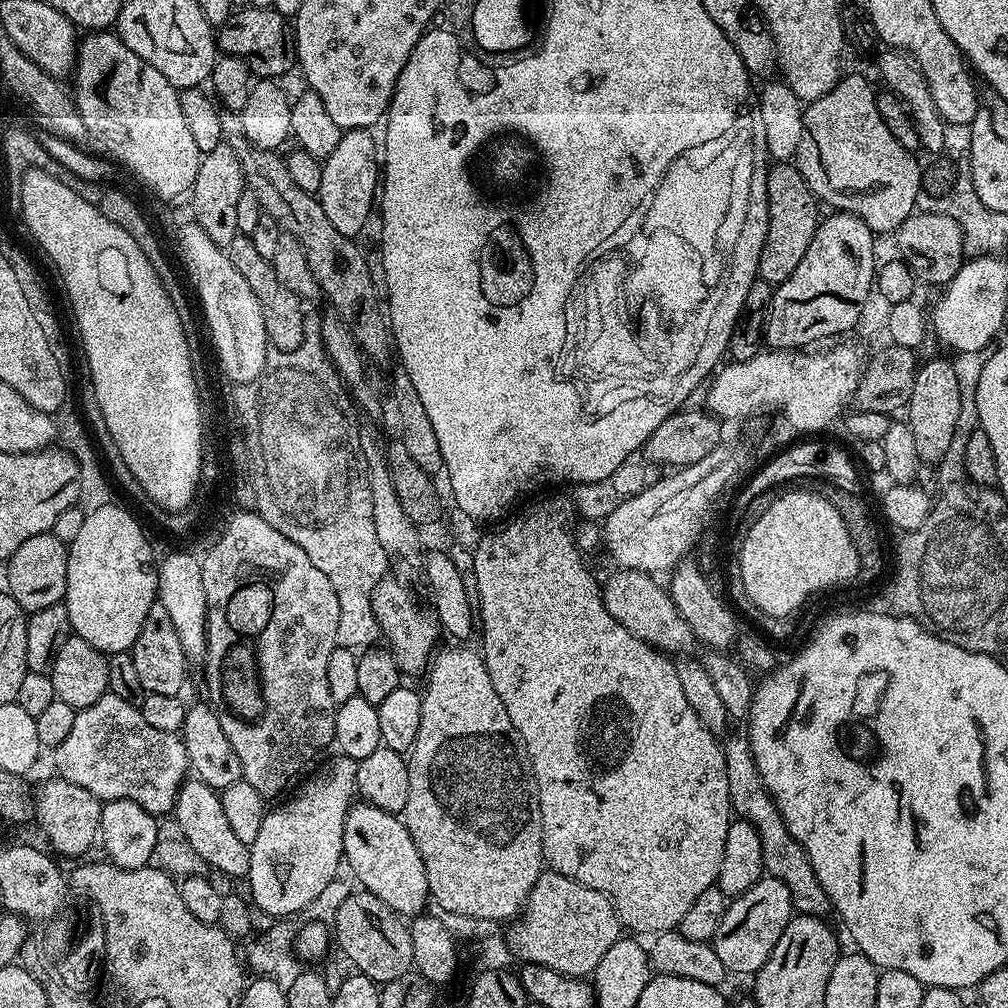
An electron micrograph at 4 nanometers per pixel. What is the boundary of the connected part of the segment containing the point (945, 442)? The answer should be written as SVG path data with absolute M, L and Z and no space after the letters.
M928 360L919 365L914 378L914 394L906 409L906 422L914 430L914 446L918 446L921 461L939 462L950 450L954 426L958 426L958 410L962 397L958 394L958 374L954 374L952 360Z

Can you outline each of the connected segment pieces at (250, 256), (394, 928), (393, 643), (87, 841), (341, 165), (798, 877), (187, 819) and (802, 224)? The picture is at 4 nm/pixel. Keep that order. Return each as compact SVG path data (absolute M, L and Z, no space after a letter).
M238 234L234 242L226 249L230 262L234 262L234 270L246 278L250 290L254 290L254 298L258 298L258 306L262 306L262 322L266 322L268 343L277 352L293 352L304 344L303 316L305 305L297 293L291 292L282 284L281 279L275 274L272 261L262 258L258 254L251 235Z
M355 890L336 908L336 917L331 927L334 929L334 944L344 951L344 956L353 964L361 976L369 976L375 984L383 986L402 974L413 971L414 946L412 929L405 917L399 916L382 898L363 890Z
M392 579L380 581L380 586L374 593L372 609L379 622L381 635L401 673L416 674L429 665L431 654L437 647L436 640L440 638L440 630L433 617L426 610L426 613L420 610L415 594L402 581Z
M53 778L46 781L40 789L37 787L34 792L35 823L40 823L45 838L52 843L51 851L57 857L80 856L92 843L97 843L101 807L102 801L90 794L90 790L82 790L82 786L74 786L74 782L69 780Z
M349 128L341 131L338 146L322 161L322 186L318 199L326 218L341 232L353 238L365 231L378 200L378 181L382 168L378 163L378 140L367 128Z
M747 735L732 736L722 744L724 761L726 762L726 782L730 786L730 802L733 813L739 819L748 820L758 830L758 838L762 838L762 858L767 875L786 882L792 895L793 909L801 916L819 916L828 918L833 915L832 900L822 890L822 882L818 882L818 874L814 874L814 866L810 866L804 848L786 830L786 822L778 810L778 806L768 793L768 787L758 774L758 766L752 757L752 748L748 745Z
M195 778L185 779L179 794L176 796L176 804L172 811L173 819L182 828L186 840L190 846L205 860L211 869L218 869L230 875L231 879L247 877L249 872L249 845L235 837L230 822L223 813L219 793Z
M773 163L768 169L768 233L764 249L758 262L759 279L770 285L786 282L790 274L802 262L806 249L810 246L810 238L814 238L814 230L818 223L816 208L818 201L813 196L810 186L806 186L806 178L791 163Z

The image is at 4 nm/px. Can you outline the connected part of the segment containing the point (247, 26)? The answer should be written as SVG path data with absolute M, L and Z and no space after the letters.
M254 8L233 11L230 19L218 30L218 48L223 55L237 56L246 62L256 78L281 78L297 63L296 37L289 17L275 8Z

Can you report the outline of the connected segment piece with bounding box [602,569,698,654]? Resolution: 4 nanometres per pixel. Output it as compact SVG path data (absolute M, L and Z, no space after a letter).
M619 569L613 573L608 580L605 579L602 595L604 605L616 621L626 626L638 639L666 654L688 654L694 646L697 647L698 641L689 624L678 614L671 595L662 590L653 575L632 569Z

